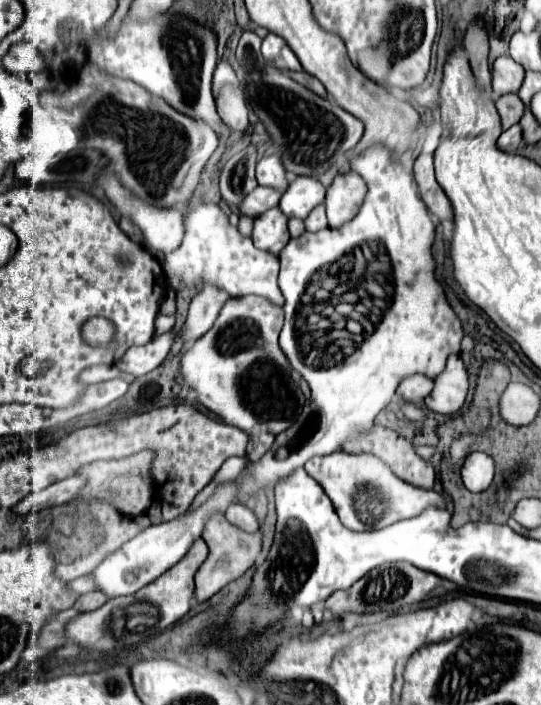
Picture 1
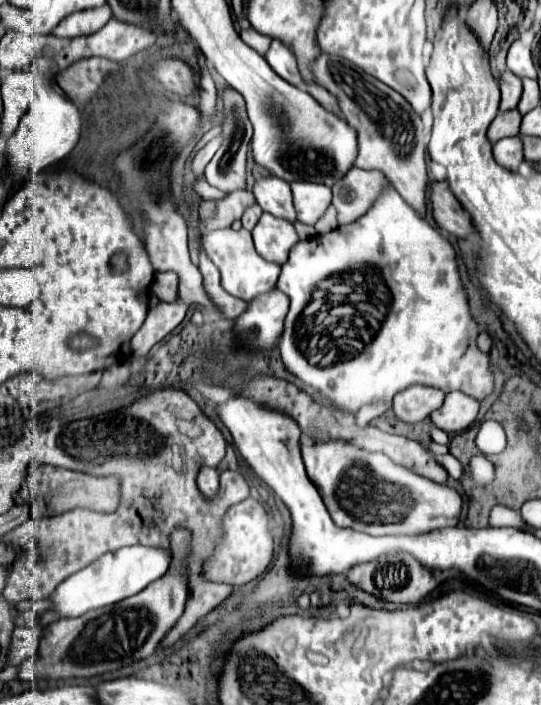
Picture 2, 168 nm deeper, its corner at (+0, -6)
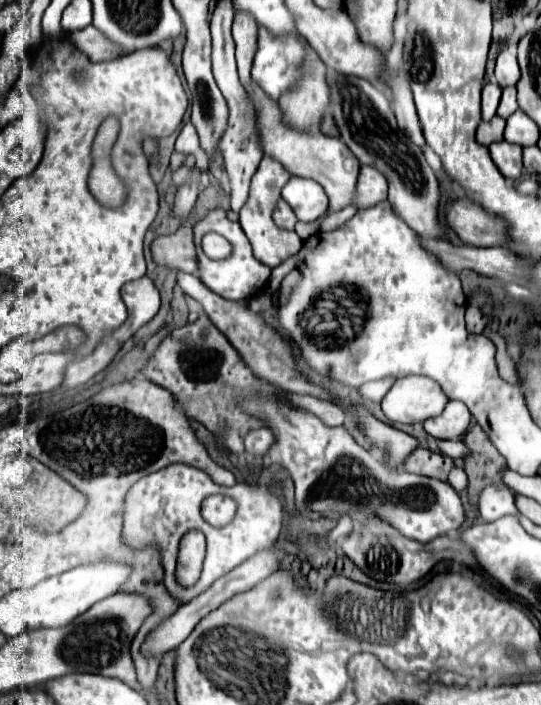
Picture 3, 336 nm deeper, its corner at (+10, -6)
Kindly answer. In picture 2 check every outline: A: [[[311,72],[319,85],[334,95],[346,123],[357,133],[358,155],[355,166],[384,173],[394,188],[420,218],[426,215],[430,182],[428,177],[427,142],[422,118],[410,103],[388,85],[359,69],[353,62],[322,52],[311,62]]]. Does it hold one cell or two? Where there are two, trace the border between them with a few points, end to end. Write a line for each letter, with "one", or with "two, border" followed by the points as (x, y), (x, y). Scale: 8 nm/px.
A: one

